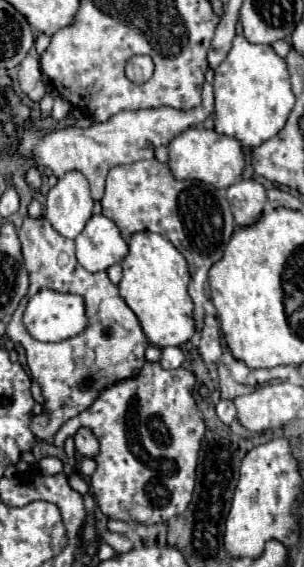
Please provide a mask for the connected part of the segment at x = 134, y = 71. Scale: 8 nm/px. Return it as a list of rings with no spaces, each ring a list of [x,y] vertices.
[[[145,55],[131,57],[131,59],[127,61],[125,73],[127,73],[127,77],[129,77],[133,83],[137,83],[137,85],[147,83],[147,81],[151,79],[151,75],[153,75],[153,61],[151,61],[149,57],[145,57]]]

